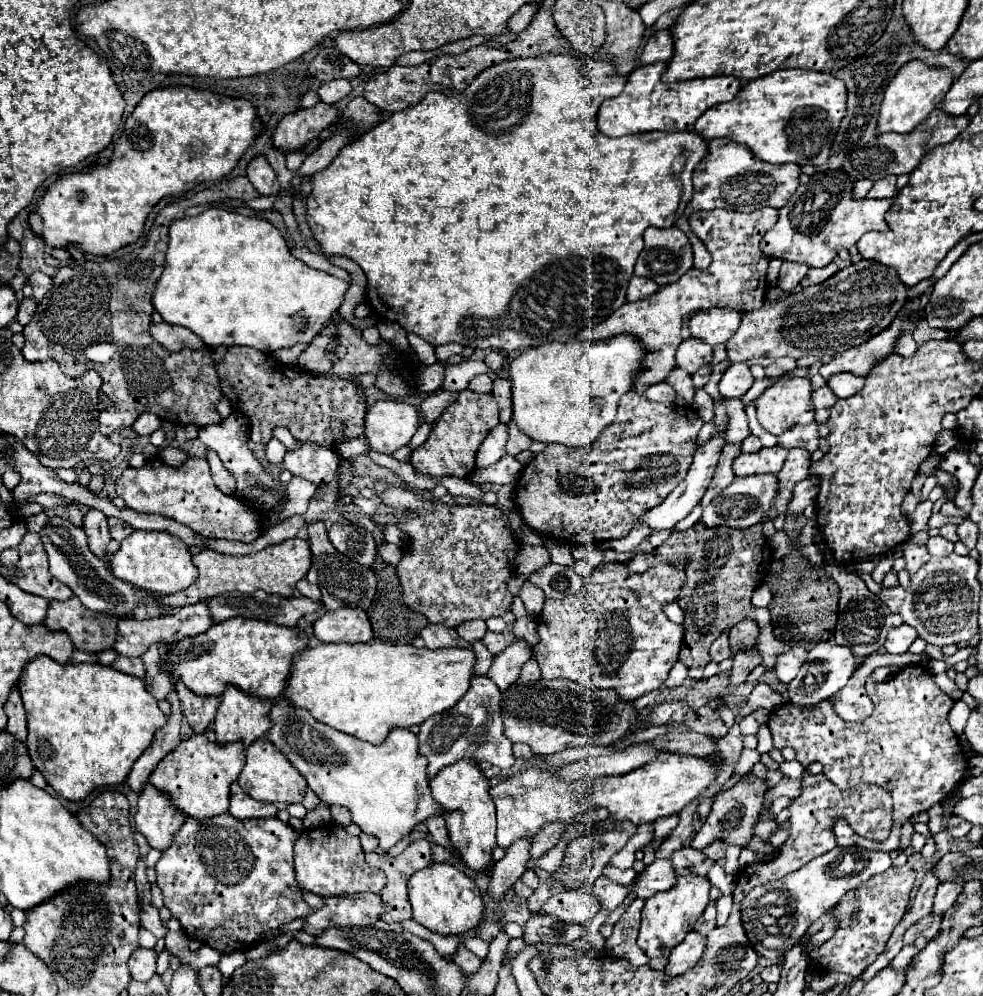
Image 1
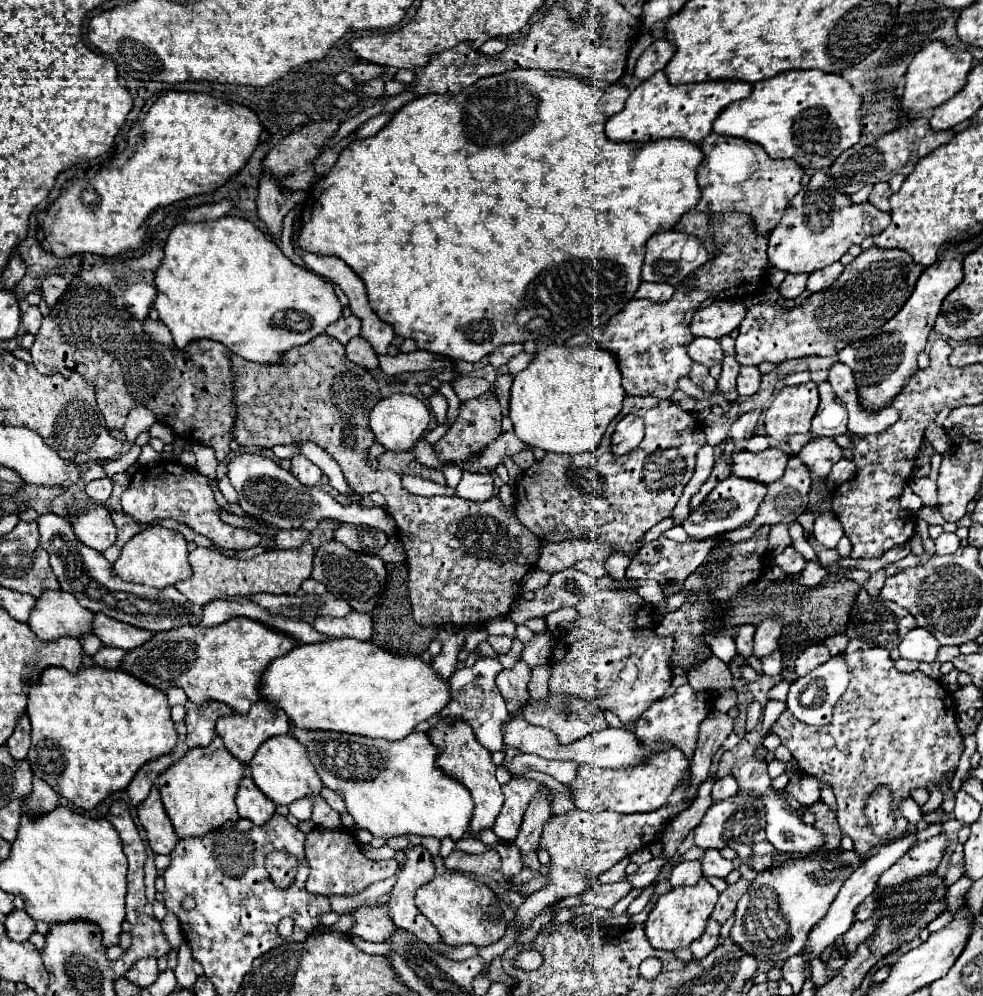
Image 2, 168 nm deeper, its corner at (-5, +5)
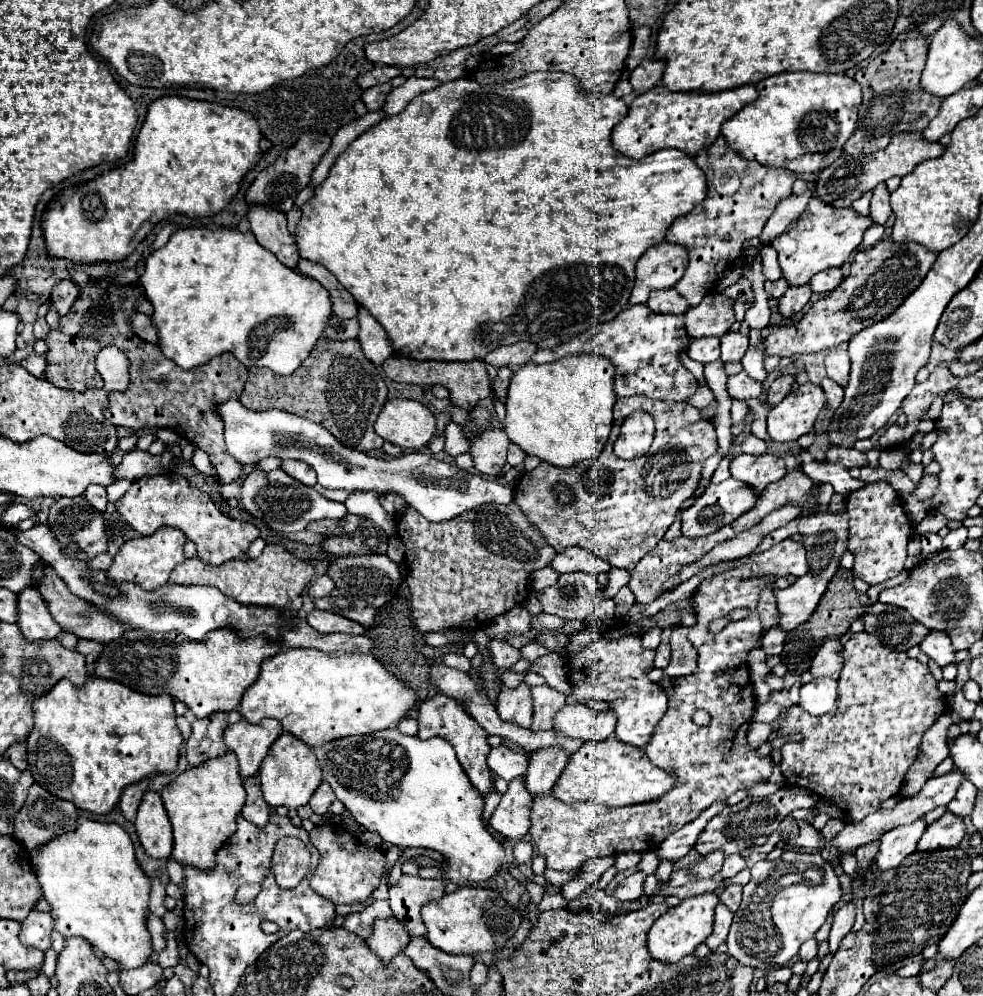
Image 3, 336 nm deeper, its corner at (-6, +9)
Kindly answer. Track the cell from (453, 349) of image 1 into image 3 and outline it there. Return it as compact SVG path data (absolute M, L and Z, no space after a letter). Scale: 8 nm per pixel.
M358 309L358 321L360 321L360 347L368 361L374 365L382 365L390 355L394 355L394 349L390 347L390 341L386 339L386 333L382 331L382 325L378 325L376 319L370 319L366 311Z

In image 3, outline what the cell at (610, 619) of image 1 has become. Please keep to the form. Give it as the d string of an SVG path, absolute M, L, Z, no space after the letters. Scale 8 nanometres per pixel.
M626 635L620 639L600 639L592 641L586 645L576 657L568 661L570 667L570 685L572 685L572 699L574 701L606 701L610 703L612 711L618 715L618 725L616 725L616 737L622 743L630 743L636 747L644 747L650 737L654 735L656 723L664 717L668 709L668 697L664 689L652 681L648 681L648 673L652 671L652 661L654 661L654 651L644 649L640 643L640 637Z

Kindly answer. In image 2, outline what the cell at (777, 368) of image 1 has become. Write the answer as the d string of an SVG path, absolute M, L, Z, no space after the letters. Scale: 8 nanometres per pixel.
M777 364L772 372L762 375L761 384L757 393L749 396L749 401L741 403L741 409L743 409L745 413L757 406L763 406L771 400L775 385L778 381L779 366L780 365Z

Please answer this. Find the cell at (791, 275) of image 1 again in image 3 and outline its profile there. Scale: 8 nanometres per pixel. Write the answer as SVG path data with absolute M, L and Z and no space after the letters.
M808 285L806 287L788 287L788 291L780 299L782 317L790 319L792 315L800 313L810 303L810 297L812 297L812 291Z

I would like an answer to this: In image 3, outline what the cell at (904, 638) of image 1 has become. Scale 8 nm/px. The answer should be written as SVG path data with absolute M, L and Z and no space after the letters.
M934 631L930 633L922 643L920 643L920 651L924 651L930 659L934 659L938 663L938 667L946 667L956 663L954 661L954 647L950 643L950 637L942 631Z

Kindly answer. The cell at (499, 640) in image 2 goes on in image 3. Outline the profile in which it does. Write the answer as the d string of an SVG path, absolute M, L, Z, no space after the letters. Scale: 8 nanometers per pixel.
M492 639L490 643L490 653L492 653L492 661L502 669L512 667L520 659L520 651L514 651L512 647L506 647L506 643L498 643L496 639Z

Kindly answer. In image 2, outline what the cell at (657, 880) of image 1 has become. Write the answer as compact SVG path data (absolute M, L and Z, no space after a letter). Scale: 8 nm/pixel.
M685 861L685 863L679 863L677 867L673 867L673 873L669 877L669 883L671 887L677 887L677 885L693 885L701 879L701 867L697 867L697 861Z

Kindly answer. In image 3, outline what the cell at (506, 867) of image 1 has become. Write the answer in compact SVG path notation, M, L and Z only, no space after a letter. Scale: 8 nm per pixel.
M542 747L530 755L526 771L526 789L532 795L552 793L562 769L566 767L568 753L562 747Z

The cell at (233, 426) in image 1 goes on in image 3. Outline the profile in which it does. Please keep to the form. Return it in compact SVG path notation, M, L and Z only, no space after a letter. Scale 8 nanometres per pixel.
M282 469L264 473L264 471L252 471L244 483L242 483L242 505L246 511L264 521L270 529L278 533L294 533L306 529L310 521L316 519L342 519L344 517L344 503L330 501L316 493L312 487L302 487L296 479L290 479Z

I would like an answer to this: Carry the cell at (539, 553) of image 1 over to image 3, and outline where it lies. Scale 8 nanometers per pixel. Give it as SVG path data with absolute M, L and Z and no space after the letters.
M568 547L566 551L558 553L550 567L556 573L572 573L572 571L584 571L590 575L608 573L612 567L604 559L594 559L588 551L582 551L582 547Z

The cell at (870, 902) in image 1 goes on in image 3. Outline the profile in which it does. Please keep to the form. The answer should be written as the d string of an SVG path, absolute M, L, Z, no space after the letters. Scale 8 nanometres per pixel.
M948 811L938 821L928 825L928 829L924 831L924 835L918 843L918 851L958 847L964 835L966 835L966 825L964 825L962 817Z

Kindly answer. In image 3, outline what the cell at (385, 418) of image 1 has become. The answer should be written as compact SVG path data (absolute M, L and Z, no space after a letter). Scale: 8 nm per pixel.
M392 399L382 407L374 429L384 441L414 451L436 435L436 419L418 401Z

